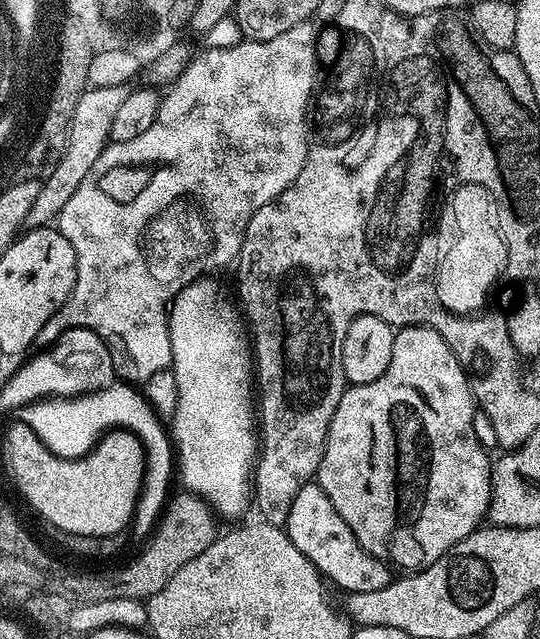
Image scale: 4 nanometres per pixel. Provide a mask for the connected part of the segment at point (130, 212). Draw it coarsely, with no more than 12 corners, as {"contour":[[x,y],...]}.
{"contour":[[313,23],[206,48],[56,221],[36,334],[171,367],[168,305],[300,174]]}

